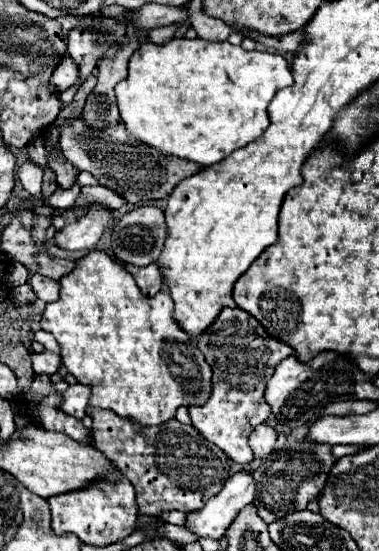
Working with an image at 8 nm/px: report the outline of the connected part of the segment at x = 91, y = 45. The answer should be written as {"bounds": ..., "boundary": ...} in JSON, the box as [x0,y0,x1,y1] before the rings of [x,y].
{"bounds":[59,16,125,106],"boundary":[[[101,16],[101,24],[97,24],[95,30],[73,30],[67,42],[67,52],[73,58],[73,62],[79,68],[79,84],[69,86],[67,90],[63,90],[59,94],[61,102],[67,106],[73,102],[77,88],[85,82],[85,78],[93,72],[93,68],[97,66],[97,62],[103,58],[105,50],[111,44],[117,44],[123,34],[125,34],[125,24],[119,24],[113,18],[105,18]]]}

